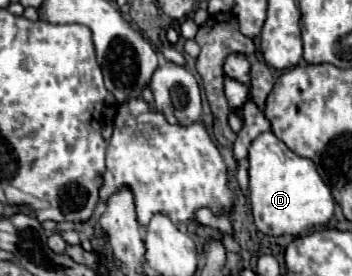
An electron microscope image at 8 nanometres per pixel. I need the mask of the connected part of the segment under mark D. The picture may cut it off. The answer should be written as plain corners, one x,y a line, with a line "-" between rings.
263,132
249,148
249,190
255,224
269,236
299,236
307,230
325,226
335,212
331,190
317,174
315,164
291,152
273,132

